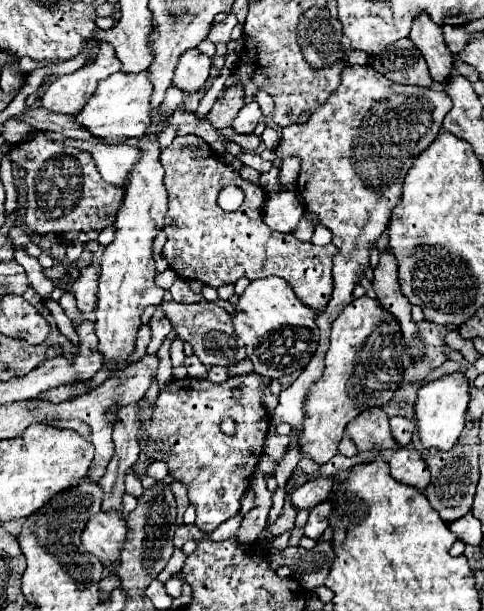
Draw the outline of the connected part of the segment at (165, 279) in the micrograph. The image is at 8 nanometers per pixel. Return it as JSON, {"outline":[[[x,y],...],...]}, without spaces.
{"outline":[[[164,270],[162,274],[156,274],[156,284],[160,286],[160,288],[164,288],[164,290],[168,290],[172,284],[174,284],[174,280],[178,278],[178,274],[174,272],[174,270]]]}

